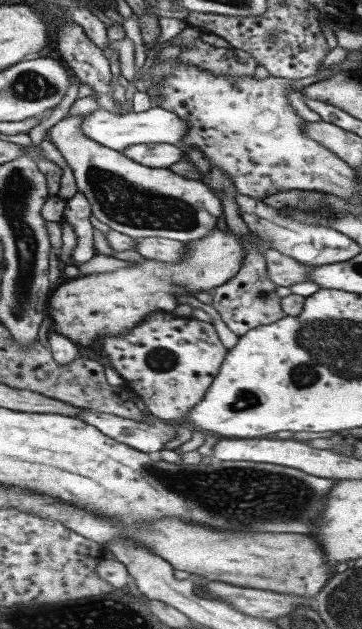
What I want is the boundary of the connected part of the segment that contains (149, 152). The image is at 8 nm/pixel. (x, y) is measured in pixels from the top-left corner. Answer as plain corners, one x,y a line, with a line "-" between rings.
133,144
121,151
125,158
151,168
171,168
183,160
183,147
179,144

